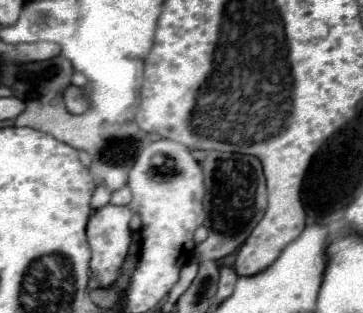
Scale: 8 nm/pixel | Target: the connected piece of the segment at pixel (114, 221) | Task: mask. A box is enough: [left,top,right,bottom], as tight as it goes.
[87,205,131,287]

